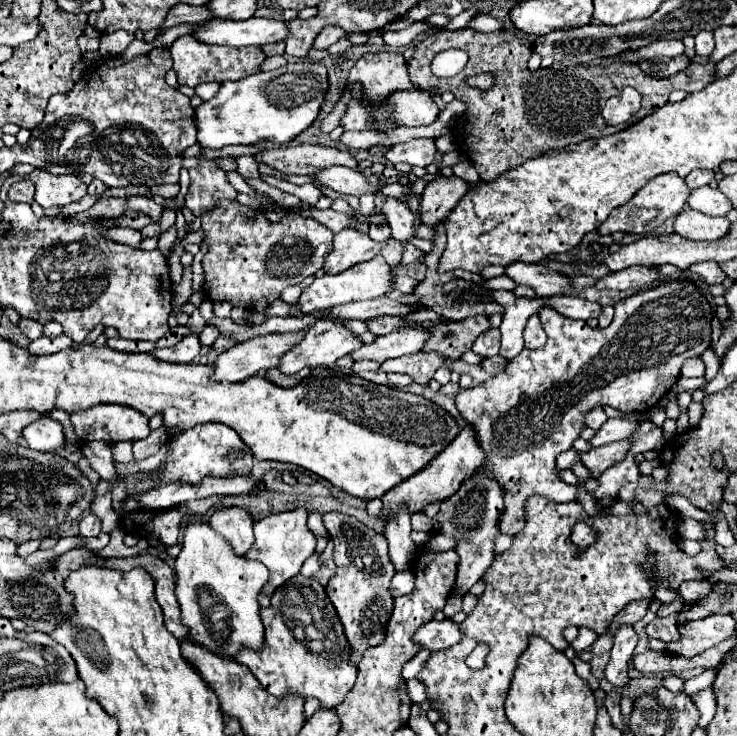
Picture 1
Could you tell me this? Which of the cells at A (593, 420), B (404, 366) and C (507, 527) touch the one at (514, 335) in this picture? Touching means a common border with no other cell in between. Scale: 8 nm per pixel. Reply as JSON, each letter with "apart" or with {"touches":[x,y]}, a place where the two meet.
{"A":"apart","B":"apart","C":{"touches":[517,355]}}

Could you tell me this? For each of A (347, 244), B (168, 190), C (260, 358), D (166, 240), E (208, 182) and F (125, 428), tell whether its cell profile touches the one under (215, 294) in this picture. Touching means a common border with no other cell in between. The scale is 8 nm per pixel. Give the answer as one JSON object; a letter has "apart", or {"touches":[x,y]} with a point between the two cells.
{"A":{"touches":[330,251]},"B":"apart","C":"apart","D":"apart","E":{"touches":[215,204]},"F":"apart"}

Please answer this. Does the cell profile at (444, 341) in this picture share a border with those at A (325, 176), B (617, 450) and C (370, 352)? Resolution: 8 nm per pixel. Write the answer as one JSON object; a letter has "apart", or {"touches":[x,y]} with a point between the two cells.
{"A":"apart","B":"apart","C":{"touches":[426,340]}}

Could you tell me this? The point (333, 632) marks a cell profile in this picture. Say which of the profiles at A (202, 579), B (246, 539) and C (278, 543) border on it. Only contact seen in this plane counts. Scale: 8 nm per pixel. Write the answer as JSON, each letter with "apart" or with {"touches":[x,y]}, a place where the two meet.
{"A":{"touches":[263,636]},"B":"apart","C":{"touches":[284,583]}}

